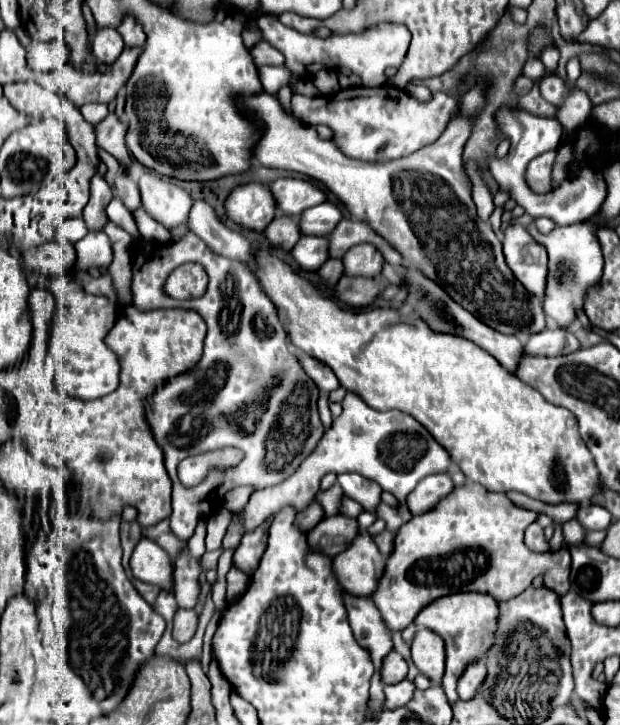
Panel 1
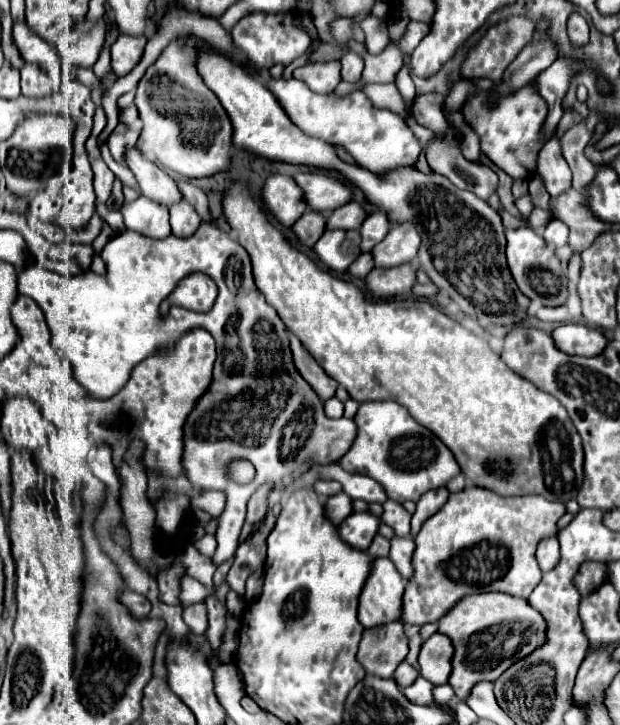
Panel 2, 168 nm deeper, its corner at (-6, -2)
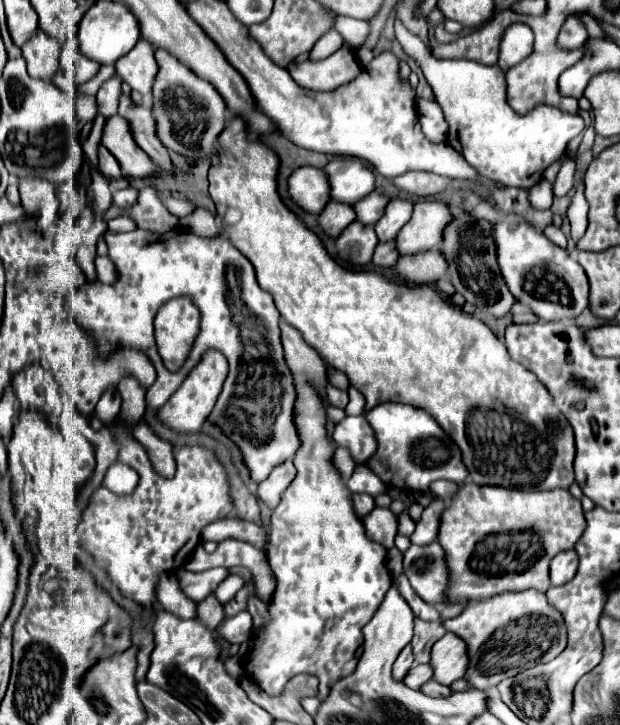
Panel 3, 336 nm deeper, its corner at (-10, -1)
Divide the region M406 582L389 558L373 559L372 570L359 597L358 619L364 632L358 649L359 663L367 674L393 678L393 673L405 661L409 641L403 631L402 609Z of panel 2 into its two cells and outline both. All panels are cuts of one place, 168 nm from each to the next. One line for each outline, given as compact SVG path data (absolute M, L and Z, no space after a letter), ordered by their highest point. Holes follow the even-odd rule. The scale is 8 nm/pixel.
M389 558L373 559L358 605L358 619L365 630L401 622L405 586Z
M403 622L364 630L357 652L357 661L364 665L367 674L393 678L394 671L405 661L409 652Z

